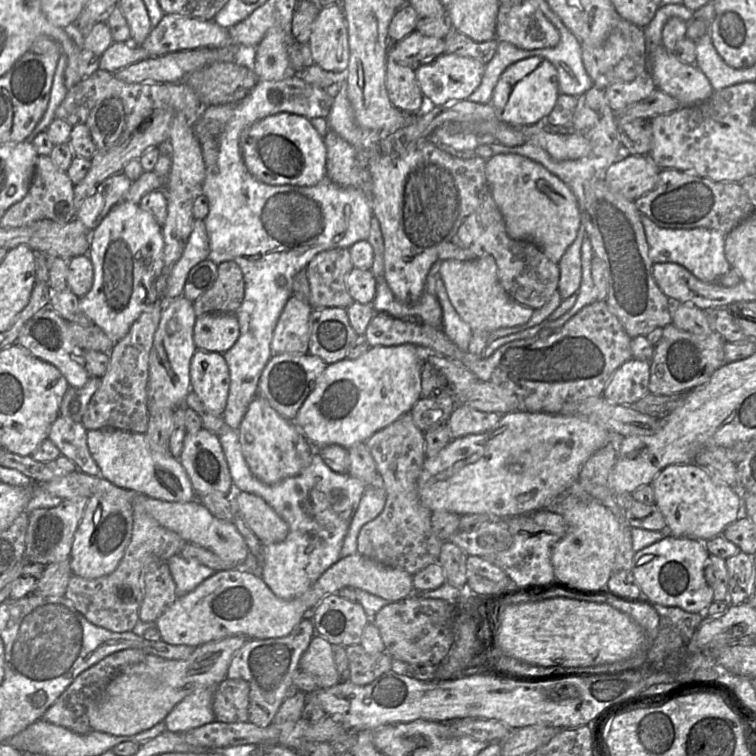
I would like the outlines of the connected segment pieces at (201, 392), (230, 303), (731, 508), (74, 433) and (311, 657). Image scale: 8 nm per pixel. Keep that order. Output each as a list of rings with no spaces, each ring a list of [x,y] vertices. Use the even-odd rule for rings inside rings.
[[[197,349],[190,363],[191,390],[214,415],[223,415],[229,388],[229,368],[222,353]]]
[[[234,261],[218,265],[218,276],[213,286],[194,303],[197,317],[206,313],[235,313],[245,295],[243,273]]]
[[[694,463],[666,467],[653,480],[655,505],[663,514],[667,533],[676,538],[694,538],[705,542],[722,535],[724,529],[739,517],[741,491],[716,481]]]
[[[59,415],[51,426],[49,439],[61,454],[72,460],[78,470],[100,476],[100,469],[92,458],[87,445],[87,429],[81,422]]]
[[[315,635],[299,662],[299,669],[314,678],[320,688],[340,683],[335,666],[333,645],[324,637]]]

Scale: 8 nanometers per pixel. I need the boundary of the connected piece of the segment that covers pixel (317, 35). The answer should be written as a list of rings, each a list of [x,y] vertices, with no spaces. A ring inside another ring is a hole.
[[[341,4],[321,7],[308,40],[314,64],[344,74],[349,63],[347,24]]]

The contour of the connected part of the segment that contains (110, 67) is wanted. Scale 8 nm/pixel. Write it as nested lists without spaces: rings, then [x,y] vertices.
[[[115,42],[105,50],[99,59],[99,69],[115,73],[132,63],[148,59],[152,56],[141,46],[131,42]]]

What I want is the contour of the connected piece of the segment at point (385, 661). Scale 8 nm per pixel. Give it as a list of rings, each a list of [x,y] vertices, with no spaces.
[[[361,644],[345,647],[345,651],[350,669],[349,680],[356,685],[368,685],[391,671],[393,658],[386,651],[369,654]]]

